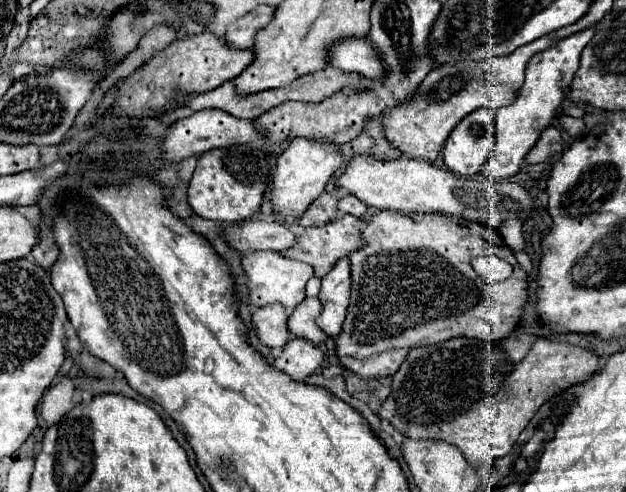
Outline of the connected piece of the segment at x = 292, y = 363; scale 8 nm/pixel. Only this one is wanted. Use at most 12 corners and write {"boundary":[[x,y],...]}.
{"boundary":[[303,337],[291,339],[273,365],[305,381],[319,371],[323,351]]}

